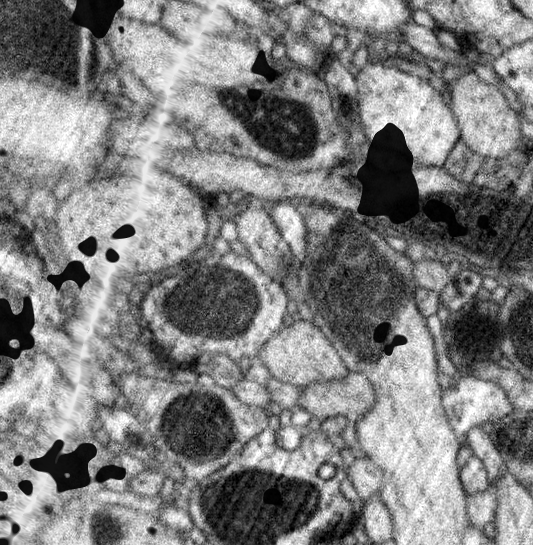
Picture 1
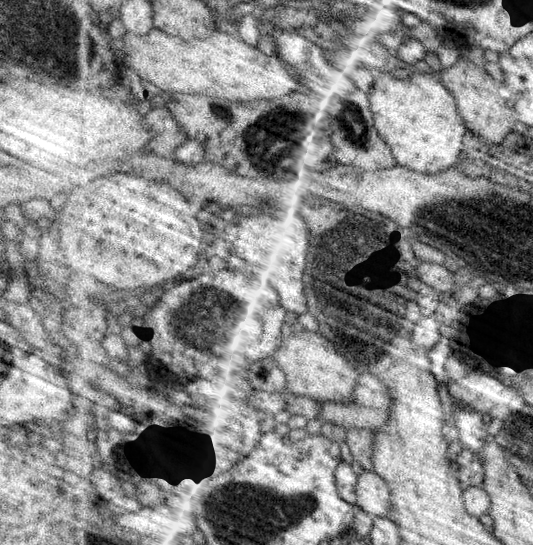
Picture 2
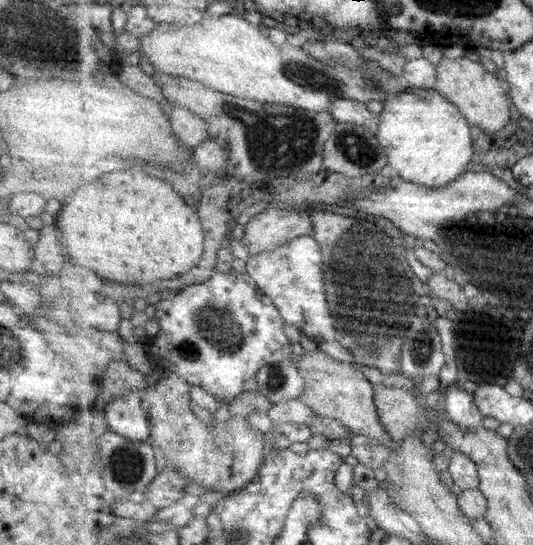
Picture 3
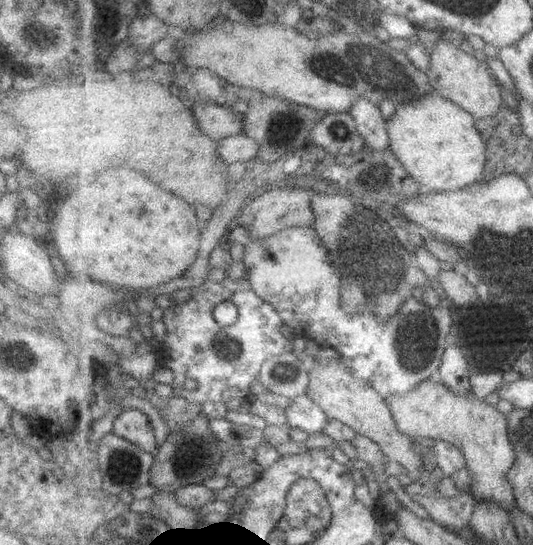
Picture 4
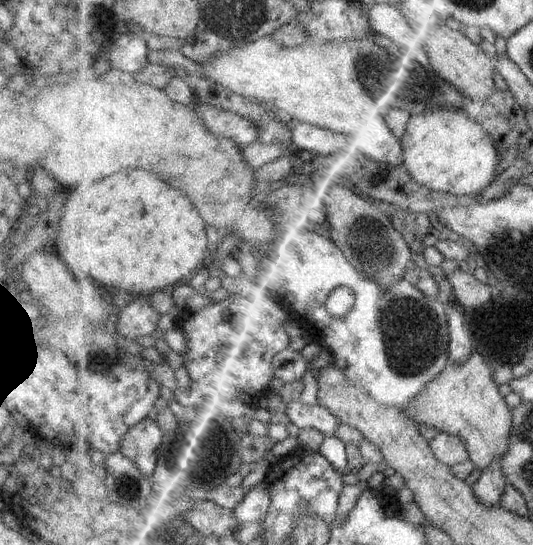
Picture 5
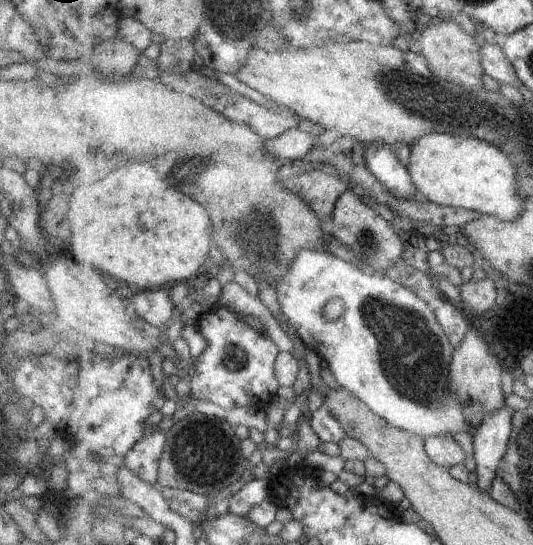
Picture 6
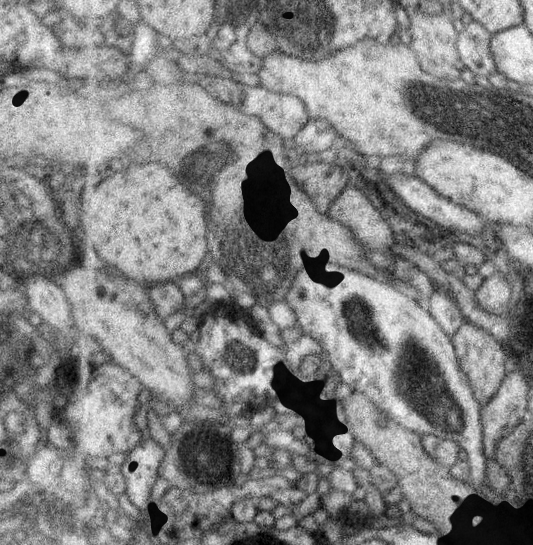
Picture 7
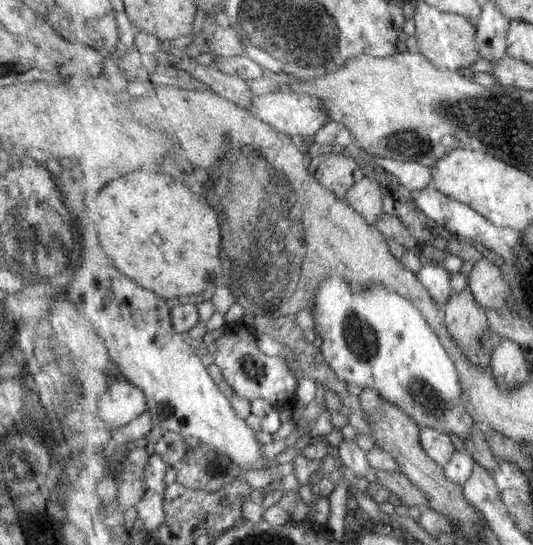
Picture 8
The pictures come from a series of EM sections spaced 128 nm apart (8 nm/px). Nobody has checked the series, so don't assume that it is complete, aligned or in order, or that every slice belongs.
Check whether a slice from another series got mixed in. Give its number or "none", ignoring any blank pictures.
none

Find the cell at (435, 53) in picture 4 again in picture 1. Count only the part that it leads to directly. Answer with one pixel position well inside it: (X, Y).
(490, 128)

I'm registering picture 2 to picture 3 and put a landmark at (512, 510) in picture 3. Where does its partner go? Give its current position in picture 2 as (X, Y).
(506, 497)

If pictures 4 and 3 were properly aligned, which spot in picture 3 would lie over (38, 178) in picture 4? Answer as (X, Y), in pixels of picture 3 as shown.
(45, 176)

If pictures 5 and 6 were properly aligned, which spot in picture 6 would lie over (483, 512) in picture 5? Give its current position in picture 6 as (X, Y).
(480, 518)

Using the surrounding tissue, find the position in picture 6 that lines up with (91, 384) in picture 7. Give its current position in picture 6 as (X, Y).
(94, 388)

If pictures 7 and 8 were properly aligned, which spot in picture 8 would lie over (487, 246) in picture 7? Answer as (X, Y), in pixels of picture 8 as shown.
(470, 236)

